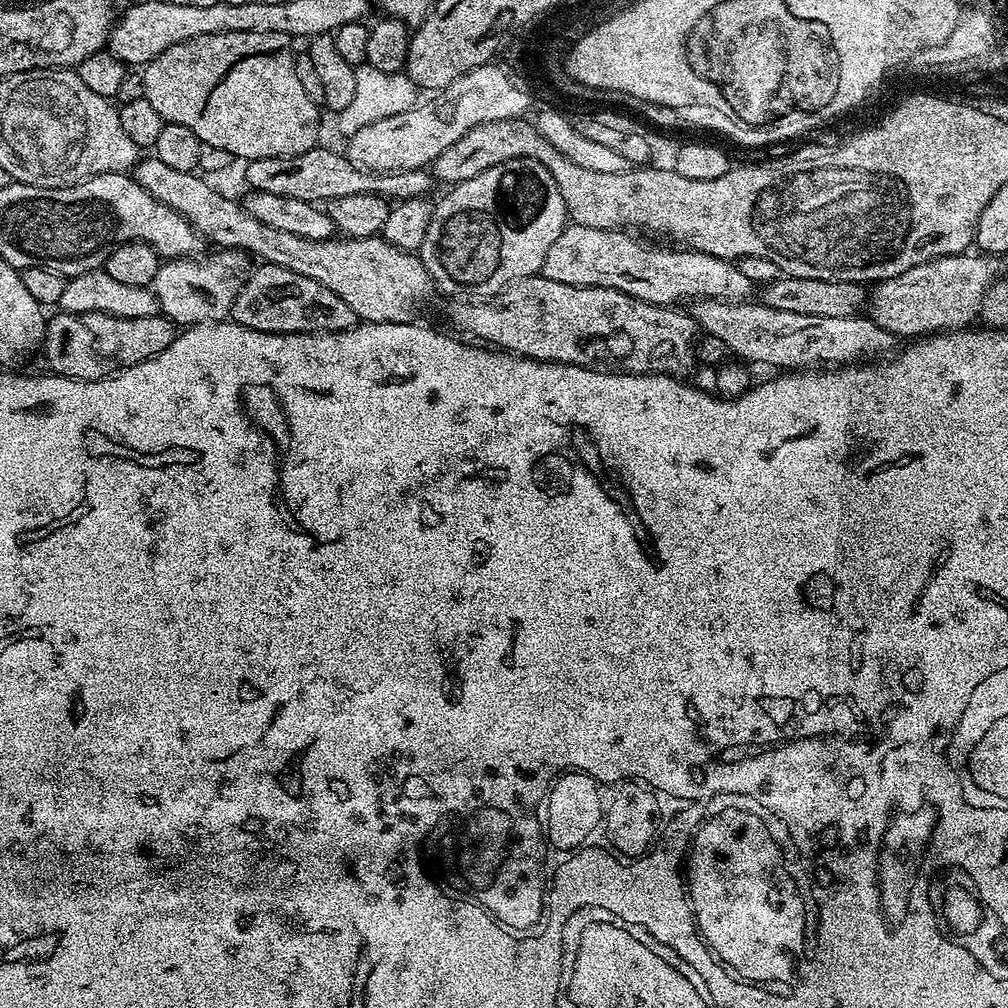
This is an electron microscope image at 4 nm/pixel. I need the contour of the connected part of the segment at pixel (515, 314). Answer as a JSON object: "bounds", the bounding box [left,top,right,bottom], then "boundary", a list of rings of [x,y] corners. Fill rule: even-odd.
{"bounds":[448,276,698,378],"boundary":[[[527,276],[521,280],[516,280],[509,288],[504,288],[497,294],[486,300],[479,302],[452,302],[448,308],[448,316],[452,319],[452,324],[457,328],[455,331],[469,332],[477,341],[488,346],[495,346],[508,354],[526,356],[530,360],[549,360],[552,364],[577,364],[583,368],[595,368],[597,366],[611,366],[613,369],[622,372],[658,372],[662,376],[675,376],[677,378],[687,377],[687,372],[691,370],[692,364],[697,363],[696,347],[698,344],[698,325],[696,319],[687,311],[676,312],[675,307],[662,304],[651,304],[645,300],[634,298],[630,294],[622,294],[622,290],[610,290],[609,288],[583,288],[582,286],[566,286],[566,282],[550,282],[550,278],[541,276]]]}

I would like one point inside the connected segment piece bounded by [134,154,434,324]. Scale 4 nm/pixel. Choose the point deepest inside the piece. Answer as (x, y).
(383, 285)

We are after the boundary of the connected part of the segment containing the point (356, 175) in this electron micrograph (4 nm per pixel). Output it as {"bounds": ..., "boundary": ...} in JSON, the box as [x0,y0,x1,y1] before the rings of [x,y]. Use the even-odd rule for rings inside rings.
{"bounds":[243,146,434,202],"boundary":[[[317,146],[302,154],[283,156],[282,158],[258,158],[243,165],[244,180],[254,192],[282,194],[286,198],[302,198],[313,202],[327,202],[346,198],[348,194],[366,194],[373,192],[392,202],[427,197],[434,185],[431,171],[415,168],[405,172],[370,172],[359,168],[347,155],[331,152],[328,148]]]}

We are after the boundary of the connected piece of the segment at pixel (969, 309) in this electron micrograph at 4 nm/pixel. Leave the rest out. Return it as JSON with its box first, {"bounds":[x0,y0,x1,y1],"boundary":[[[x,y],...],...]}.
{"bounds":[869,254,1000,338],"boundary":[[[973,254],[939,256],[903,271],[894,279],[879,281],[870,294],[869,319],[898,338],[920,338],[969,327],[979,317],[981,304],[995,283],[1000,268],[997,259],[986,254]]]}

